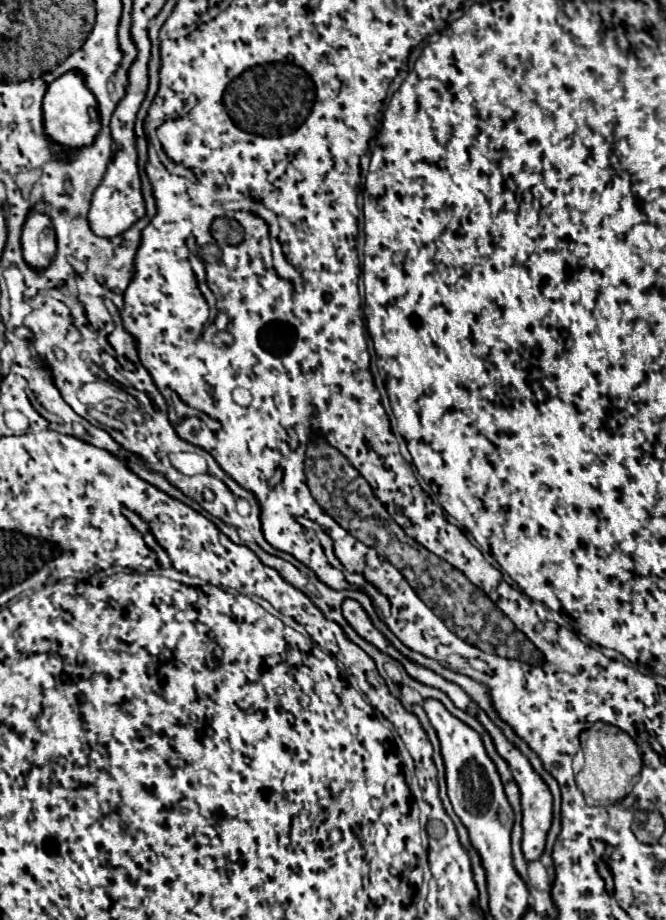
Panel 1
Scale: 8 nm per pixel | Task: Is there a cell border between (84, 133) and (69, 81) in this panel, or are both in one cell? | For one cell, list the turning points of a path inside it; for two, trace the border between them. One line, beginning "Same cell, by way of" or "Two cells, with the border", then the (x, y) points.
Same cell, by way of (71, 107)

